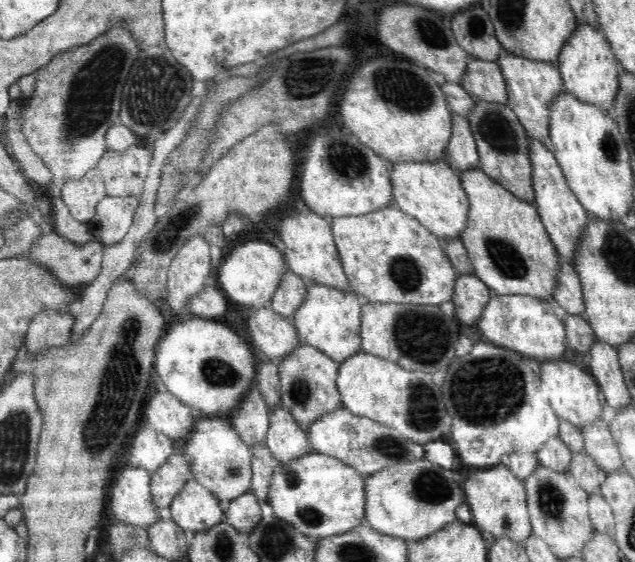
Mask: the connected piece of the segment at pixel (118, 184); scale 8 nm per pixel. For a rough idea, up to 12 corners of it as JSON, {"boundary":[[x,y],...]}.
{"boundary":[[105,150],[94,170],[69,180],[61,199],[90,222],[105,196],[141,198],[152,152]]}

